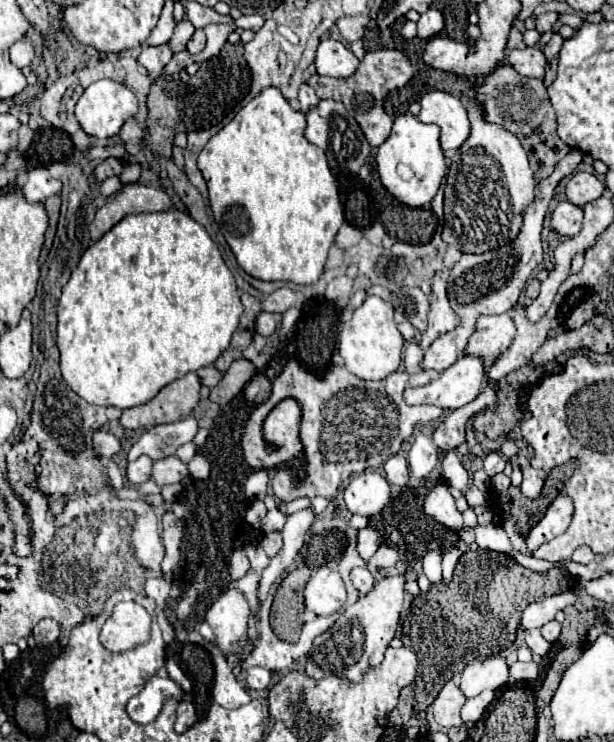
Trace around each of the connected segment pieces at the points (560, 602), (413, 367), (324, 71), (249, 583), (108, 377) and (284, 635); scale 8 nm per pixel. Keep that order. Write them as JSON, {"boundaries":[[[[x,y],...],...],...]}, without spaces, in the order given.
{"boundaries":[[[[568,590],[568,592],[562,592],[562,594],[554,594],[550,598],[544,598],[542,602],[534,602],[530,604],[524,614],[522,614],[522,624],[530,630],[530,628],[542,628],[546,622],[554,620],[556,612],[574,604],[576,602],[576,596],[578,596],[578,590]]],[[[408,342],[406,350],[404,350],[404,370],[408,374],[416,374],[422,372],[422,354],[426,350],[422,350],[422,346],[418,346],[418,342]]],[[[324,38],[316,50],[316,68],[320,76],[348,78],[358,68],[358,58],[338,40]]],[[[266,555],[266,558],[268,558],[268,562],[266,562],[266,564],[260,564],[260,562],[252,562],[252,560],[250,560],[250,558],[248,558],[249,561],[250,561],[250,564],[251,564],[251,568],[250,568],[250,570],[248,571],[248,573],[247,573],[244,577],[242,577],[240,580],[231,581],[231,582],[230,582],[230,585],[229,585],[229,582],[228,582],[227,585],[226,585],[228,588],[234,587],[234,588],[237,588],[238,590],[241,590],[241,591],[244,593],[244,595],[245,595],[246,598],[248,599],[248,603],[249,603],[249,606],[250,606],[250,611],[255,611],[255,610],[257,610],[257,608],[258,608],[258,606],[259,606],[258,597],[257,597],[257,588],[258,588],[258,582],[259,582],[259,580],[260,580],[260,576],[261,576],[262,570],[264,570],[264,568],[268,565],[268,563],[269,563],[269,561],[270,561],[270,559],[269,559],[269,557],[268,557],[267,555]]],[[[170,208],[166,212],[154,214],[130,214],[122,218],[110,232],[106,232],[96,244],[92,244],[80,258],[76,270],[72,272],[68,284],[62,288],[62,296],[58,302],[58,350],[60,350],[60,370],[68,386],[82,396],[86,402],[96,406],[116,406],[120,410],[140,406],[150,402],[166,384],[176,378],[186,376],[188,372],[196,372],[204,366],[214,364],[214,360],[230,346],[230,338],[238,328],[238,320],[242,314],[240,294],[236,290],[236,282],[232,272],[226,268],[218,246],[210,240],[204,226],[190,218],[190,214]]],[[[302,564],[294,572],[290,572],[276,590],[270,612],[270,626],[280,640],[298,642],[302,630],[302,614],[304,614],[302,590],[308,578],[310,578],[310,568]]]]}

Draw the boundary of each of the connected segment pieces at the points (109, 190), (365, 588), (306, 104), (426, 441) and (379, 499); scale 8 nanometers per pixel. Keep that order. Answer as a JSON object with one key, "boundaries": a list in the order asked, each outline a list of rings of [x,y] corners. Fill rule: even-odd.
{"boundaries":[[[[106,178],[102,184],[100,184],[100,196],[104,196],[104,198],[108,198],[108,196],[112,196],[112,194],[116,194],[118,190],[122,188],[122,182],[118,180],[118,178]]],[[[360,568],[358,572],[350,574],[350,578],[352,578],[352,584],[358,588],[358,592],[362,592],[362,594],[368,594],[374,586],[374,578],[366,568]]],[[[302,84],[300,94],[298,94],[298,100],[300,100],[302,112],[310,112],[310,110],[314,110],[314,106],[318,106],[318,102],[320,102],[320,98],[316,96],[316,92],[314,92],[308,84]]],[[[420,432],[408,452],[408,466],[414,478],[426,478],[440,460],[430,432]]],[[[366,470],[356,476],[344,490],[344,504],[352,514],[374,516],[390,502],[390,484],[388,480],[376,472]]]]}

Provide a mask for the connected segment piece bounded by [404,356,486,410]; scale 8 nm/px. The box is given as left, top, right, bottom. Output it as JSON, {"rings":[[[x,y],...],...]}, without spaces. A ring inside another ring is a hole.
{"rings":[[[462,356],[458,358],[450,368],[446,368],[438,380],[426,384],[426,386],[416,386],[416,388],[406,388],[406,404],[416,406],[416,404],[434,404],[440,406],[444,410],[456,410],[468,402],[472,402],[482,388],[482,380],[484,380],[486,372],[484,372],[484,364],[482,360],[474,358],[474,356]]]}

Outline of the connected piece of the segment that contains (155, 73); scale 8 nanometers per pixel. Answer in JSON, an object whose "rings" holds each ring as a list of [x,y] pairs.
{"rings":[[[166,42],[166,44],[160,44],[160,46],[144,48],[140,52],[140,56],[138,56],[138,62],[148,70],[148,74],[152,78],[158,78],[162,68],[164,68],[164,64],[168,64],[172,56],[174,56],[174,52],[170,50],[170,44]]]}

